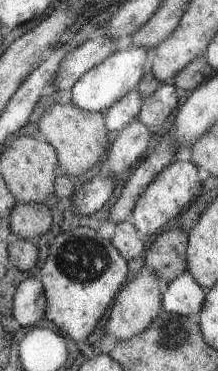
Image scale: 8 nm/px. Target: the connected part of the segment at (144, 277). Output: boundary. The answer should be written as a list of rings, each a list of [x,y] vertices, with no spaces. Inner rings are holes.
[[[143,266],[136,277],[132,281],[128,281],[114,297],[112,307],[108,311],[106,323],[104,323],[104,336],[112,335],[116,341],[124,341],[144,331],[150,325],[152,319],[155,319],[161,311],[160,301],[166,287],[167,283],[160,281],[156,275],[150,273]]]

